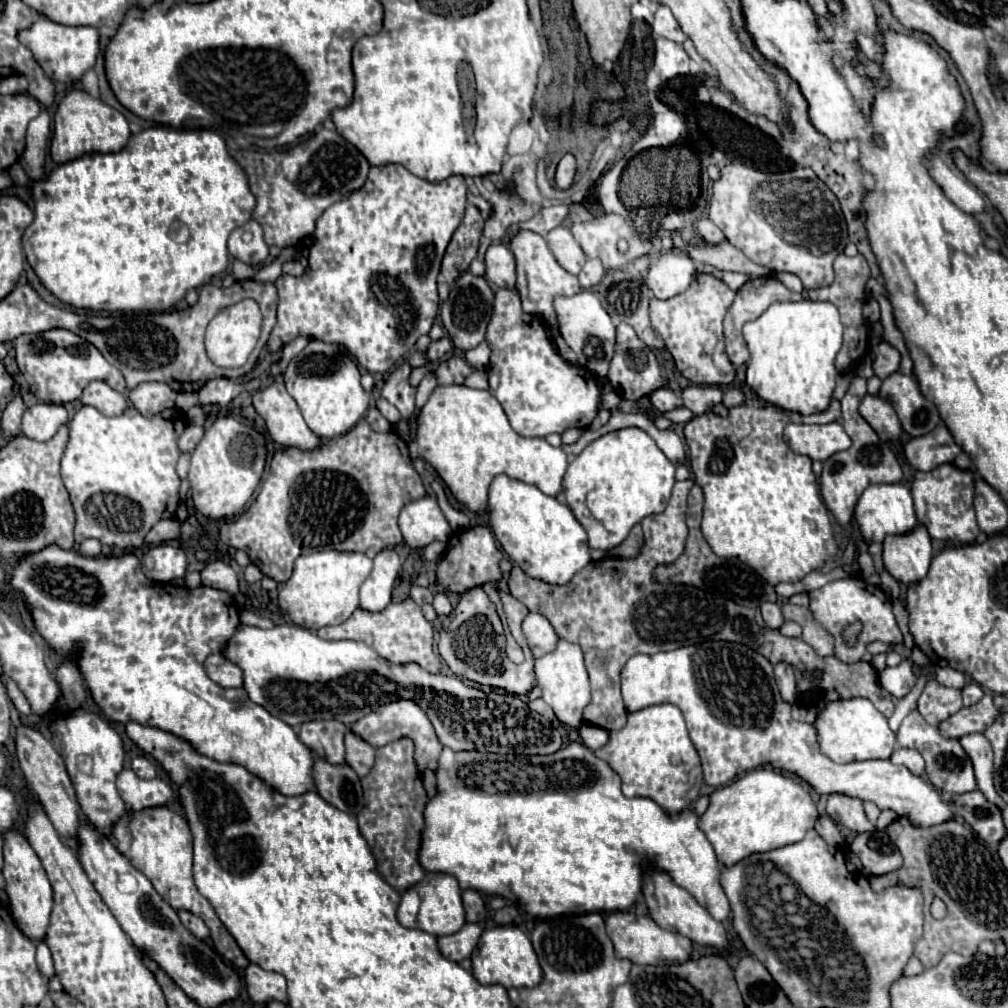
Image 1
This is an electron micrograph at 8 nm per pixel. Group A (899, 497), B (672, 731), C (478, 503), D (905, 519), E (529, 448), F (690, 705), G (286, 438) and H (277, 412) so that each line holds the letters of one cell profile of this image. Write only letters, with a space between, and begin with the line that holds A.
A D
B
C E
F
G H

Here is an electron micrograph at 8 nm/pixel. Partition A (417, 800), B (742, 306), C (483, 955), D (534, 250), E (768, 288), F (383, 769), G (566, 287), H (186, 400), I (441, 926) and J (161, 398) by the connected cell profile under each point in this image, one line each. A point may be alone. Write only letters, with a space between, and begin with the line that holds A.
A F
B E
C
D G
H
I
J

